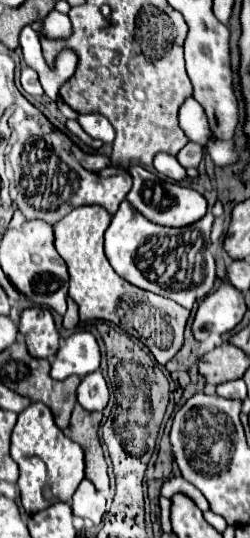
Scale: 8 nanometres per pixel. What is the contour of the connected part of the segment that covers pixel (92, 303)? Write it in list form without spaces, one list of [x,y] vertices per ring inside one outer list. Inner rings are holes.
[[[84,205],[72,209],[56,227],[56,249],[68,265],[70,271],[70,291],[68,295],[80,307],[80,321],[88,319],[104,319],[122,329],[128,335],[142,339],[142,343],[152,351],[160,365],[166,365],[184,343],[184,327],[188,323],[190,311],[180,307],[178,303],[138,289],[126,283],[122,277],[114,275],[106,255],[104,255],[104,231],[110,225],[110,213],[100,205]],[[146,339],[146,341],[144,341]]]

